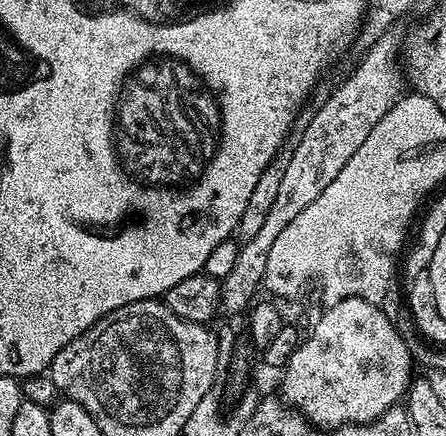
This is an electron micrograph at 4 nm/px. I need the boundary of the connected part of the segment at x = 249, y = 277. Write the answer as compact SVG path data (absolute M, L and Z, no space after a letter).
M392 29L381 33L376 43L370 44L363 55L363 60L355 67L355 72L320 105L315 116L307 123L303 136L290 148L289 165L285 165L285 177L281 177L281 185L277 189L277 197L273 200L273 209L265 217L265 225L261 225L257 237L246 240L237 253L237 261L233 269L219 284L219 306L224 312L239 315L252 306L254 297L263 287L265 265L269 261L269 249L273 249L273 241L298 217L308 205L313 205L317 197L345 169L346 163L357 153L357 148L373 133L375 126L393 109L393 105L404 94L405 87L401 82L401 67L395 64L395 50L401 47L401 35Z

